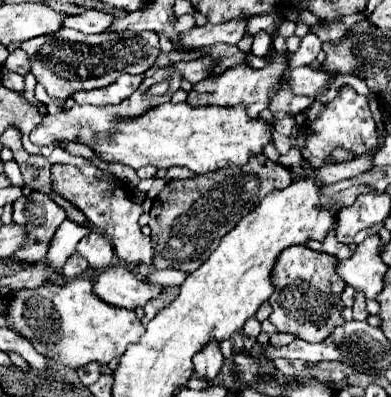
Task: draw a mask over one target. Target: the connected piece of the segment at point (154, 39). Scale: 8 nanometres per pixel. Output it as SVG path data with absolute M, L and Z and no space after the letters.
M60 30L54 34L38 36L38 40L26 40L26 44L20 44L20 48L30 56L32 60L32 74L36 80L46 88L48 96L52 98L70 98L78 90L94 90L94 88L106 88L110 86L118 74L142 74L148 68L154 66L156 56L160 54L158 46L158 34L156 32L124 32L122 36L114 34L82 34L78 30Z

